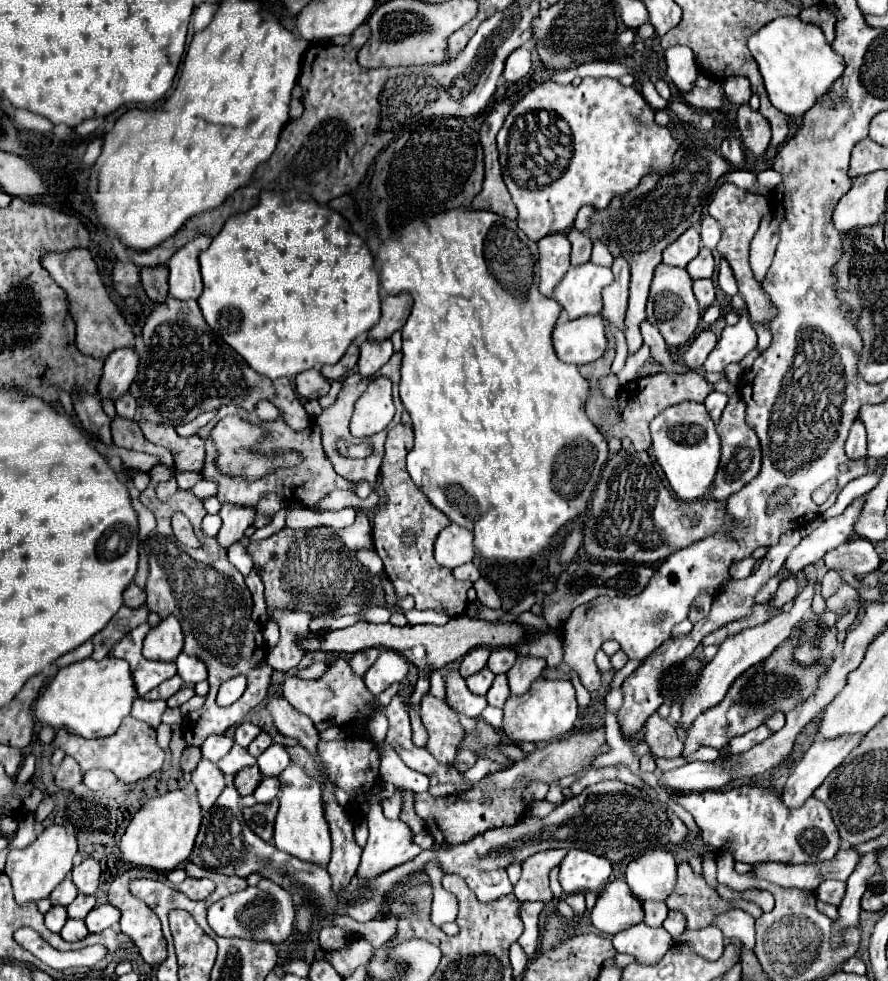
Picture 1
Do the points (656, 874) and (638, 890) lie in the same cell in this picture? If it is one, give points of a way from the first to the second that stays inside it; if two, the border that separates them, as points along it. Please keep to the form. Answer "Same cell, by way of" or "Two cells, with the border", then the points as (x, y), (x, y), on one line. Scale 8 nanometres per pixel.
Same cell, by way of (647, 881)

